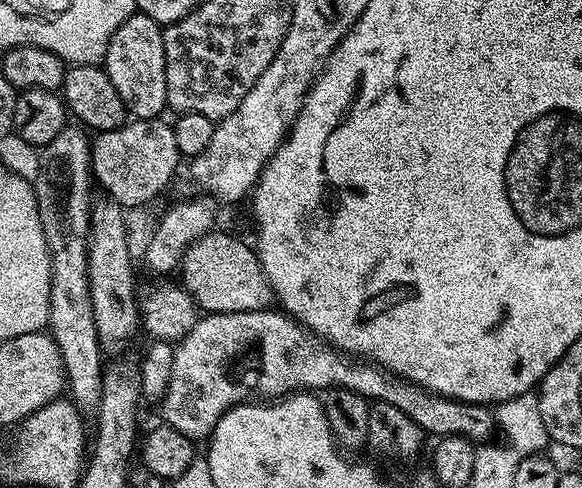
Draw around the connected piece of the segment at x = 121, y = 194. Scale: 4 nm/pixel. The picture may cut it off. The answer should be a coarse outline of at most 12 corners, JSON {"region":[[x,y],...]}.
{"region":[[161,117],[99,130],[90,173],[123,208],[150,202],[180,155]]}

